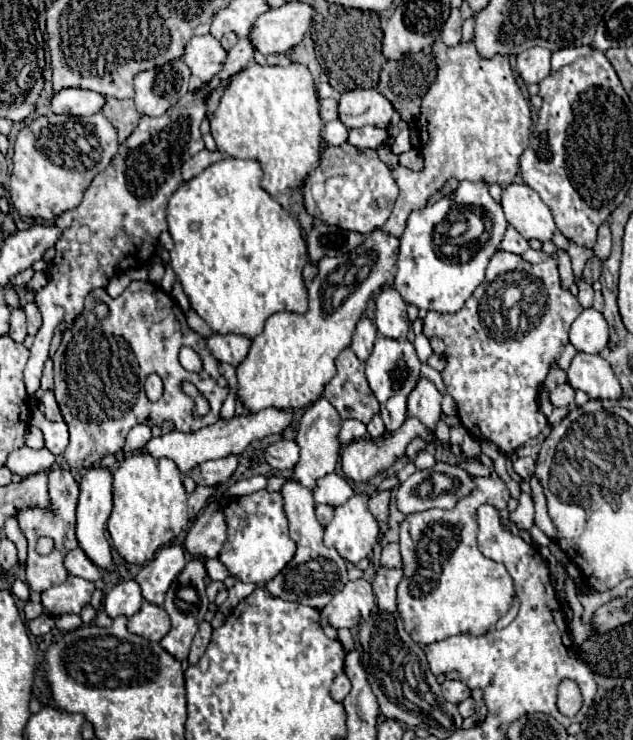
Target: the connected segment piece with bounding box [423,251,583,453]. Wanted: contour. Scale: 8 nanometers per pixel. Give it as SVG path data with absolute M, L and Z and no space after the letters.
M497 251L487 265L487 275L483 285L475 289L473 297L463 305L459 313L453 313L453 315L435 313L435 311L427 313L427 319L423 323L423 333L427 337L437 335L447 345L445 349L447 367L441 373L443 383L449 395L457 403L457 413L463 427L473 437L477 437L479 441L491 441L501 451L513 453L519 445L537 437L545 429L547 419L539 411L537 393L551 365L557 365L559 355L569 343L569 337L567 337L569 327L581 311L583 307L579 305L577 297L573 297L571 291L561 285L555 257L533 265L533 263L527 263L521 255Z

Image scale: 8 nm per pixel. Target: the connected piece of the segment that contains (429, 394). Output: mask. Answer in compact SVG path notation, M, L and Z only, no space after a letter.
M421 375L415 389L409 393L407 411L409 411L409 415L417 417L431 431L435 429L437 421L441 419L441 415L443 415L441 393L437 391L437 387L427 377Z

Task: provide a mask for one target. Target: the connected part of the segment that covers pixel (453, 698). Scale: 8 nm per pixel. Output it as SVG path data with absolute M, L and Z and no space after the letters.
M445 681L441 685L441 689L443 689L443 697L455 705L459 705L463 699L471 697L471 689L461 681Z

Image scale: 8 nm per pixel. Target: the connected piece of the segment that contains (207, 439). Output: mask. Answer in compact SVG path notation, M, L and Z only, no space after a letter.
M263 409L261 413L241 413L239 417L235 415L233 419L219 419L217 423L213 423L205 429L199 429L197 433L171 431L167 435L151 437L147 441L147 445L143 447L143 451L157 459L167 457L167 459L175 461L175 465L179 467L181 473L189 473L203 461L221 459L221 457L229 457L229 455L241 455L247 449L247 445L253 443L255 439L263 439L269 435L281 435L291 425L293 415L295 415L293 409L285 409L285 413L281 413L281 409Z

